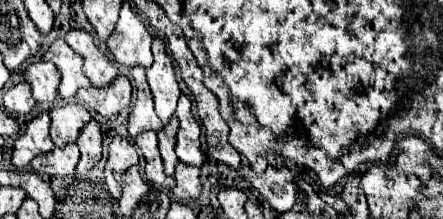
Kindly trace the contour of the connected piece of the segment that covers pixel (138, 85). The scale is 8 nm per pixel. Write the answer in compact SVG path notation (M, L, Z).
M134 66L132 78L134 78L134 88L136 88L136 102L128 116L128 132L130 136L140 134L142 130L158 132L164 124L158 118L158 114L154 114L154 100L150 94L150 86L146 82L146 70L142 66Z

